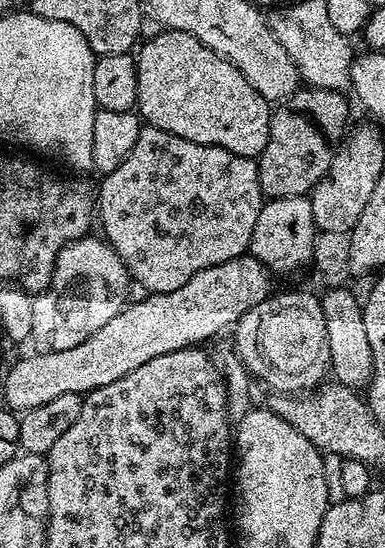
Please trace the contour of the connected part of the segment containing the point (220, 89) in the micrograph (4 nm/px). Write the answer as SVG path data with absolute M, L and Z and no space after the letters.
M175 29L158 32L162 33L147 36L136 53L136 109L141 120L192 143L224 147L241 157L261 157L270 138L271 102L259 95L236 66L204 47L200 39Z

